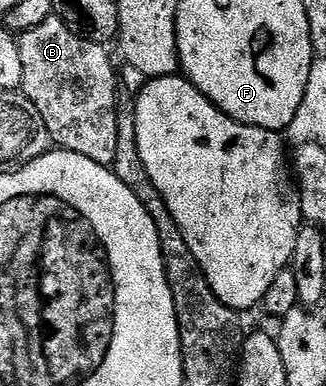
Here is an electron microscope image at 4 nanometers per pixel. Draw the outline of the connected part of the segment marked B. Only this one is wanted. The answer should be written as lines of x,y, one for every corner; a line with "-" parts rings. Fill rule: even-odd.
52,17
30,31
19,35
21,56
23,57
23,91
31,102
43,113
47,129
53,134
56,146
66,151
74,151
91,157
96,163
112,165
119,141
119,71
113,68
113,59
104,42
88,38
78,33
64,18

